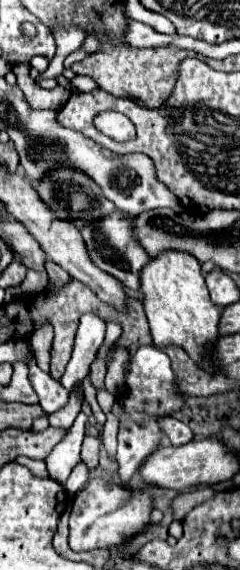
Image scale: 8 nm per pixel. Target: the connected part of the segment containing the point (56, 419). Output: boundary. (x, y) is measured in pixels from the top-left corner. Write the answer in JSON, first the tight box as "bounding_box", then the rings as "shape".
{"bounding_box":[49,390,81,428],"shape":[[[73,390],[71,396],[69,396],[69,404],[65,408],[49,414],[49,424],[59,426],[59,428],[71,428],[71,424],[73,424],[75,416],[79,414],[79,410],[81,410],[81,402],[79,402],[79,398],[77,398],[77,394]]]}

